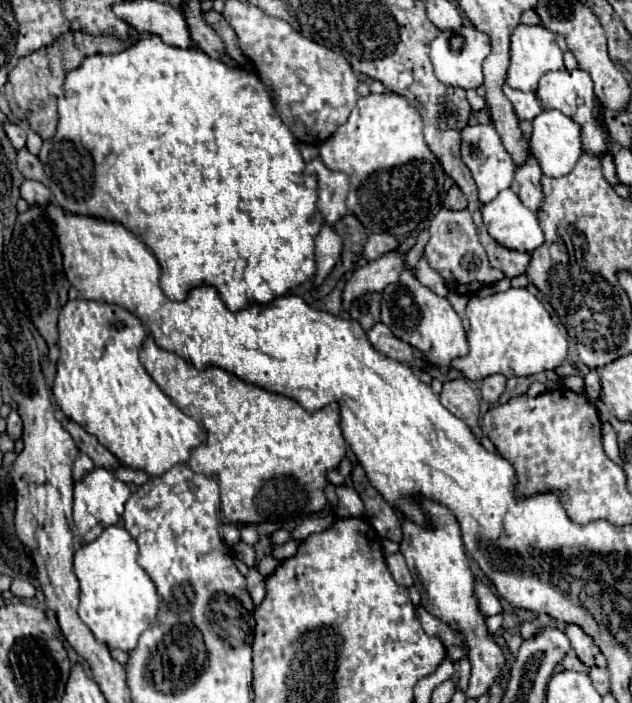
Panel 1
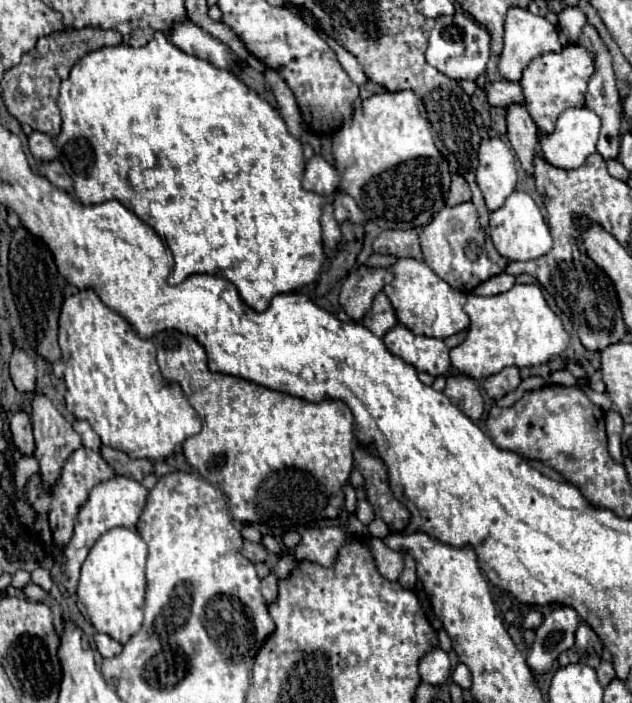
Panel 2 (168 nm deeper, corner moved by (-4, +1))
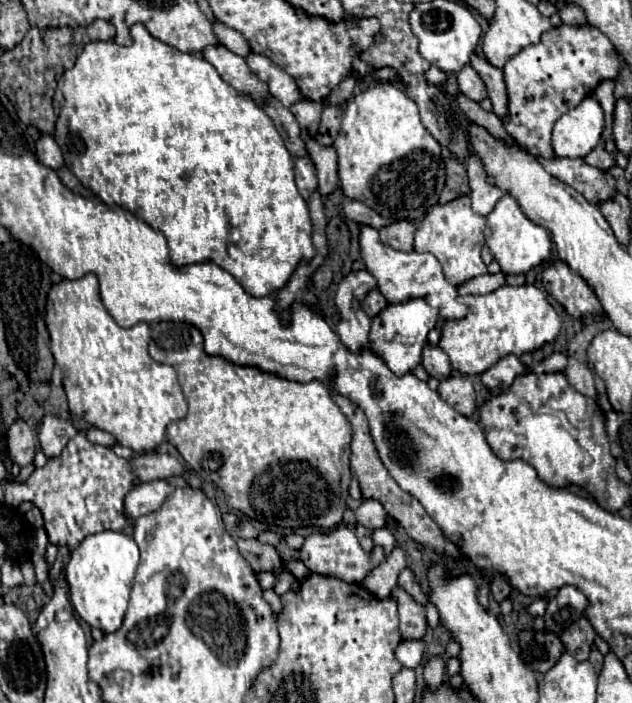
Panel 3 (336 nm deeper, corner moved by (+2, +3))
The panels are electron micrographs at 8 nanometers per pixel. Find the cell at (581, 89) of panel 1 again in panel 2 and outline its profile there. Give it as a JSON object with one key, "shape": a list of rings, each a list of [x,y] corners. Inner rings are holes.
{"shape":[[[568,44],[560,52],[548,52],[534,58],[522,72],[520,86],[524,94],[524,106],[538,126],[538,134],[546,136],[554,132],[558,116],[570,106],[584,106],[584,94],[590,76],[594,74],[594,58],[580,44]]]}

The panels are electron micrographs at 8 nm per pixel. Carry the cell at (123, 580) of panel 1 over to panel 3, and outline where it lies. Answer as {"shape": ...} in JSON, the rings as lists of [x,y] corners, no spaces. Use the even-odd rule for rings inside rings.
{"shape":[[[104,530],[100,534],[86,536],[78,548],[72,550],[66,564],[66,580],[70,586],[70,602],[78,616],[92,628],[104,634],[116,632],[128,610],[134,572],[138,566],[138,546],[132,536],[124,532]]]}

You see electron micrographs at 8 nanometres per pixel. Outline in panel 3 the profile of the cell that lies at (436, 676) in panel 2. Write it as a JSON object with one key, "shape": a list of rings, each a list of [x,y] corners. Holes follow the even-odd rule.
{"shape":[[[414,640],[414,642],[402,642],[396,648],[396,658],[404,668],[418,668],[424,662],[426,656],[426,644],[424,640]]]}

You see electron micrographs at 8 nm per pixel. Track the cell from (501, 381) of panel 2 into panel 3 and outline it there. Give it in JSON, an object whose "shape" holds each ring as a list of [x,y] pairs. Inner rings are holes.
{"shape":[[[506,356],[482,374],[482,384],[490,390],[494,388],[506,390],[520,372],[524,372],[524,364],[516,356]]]}

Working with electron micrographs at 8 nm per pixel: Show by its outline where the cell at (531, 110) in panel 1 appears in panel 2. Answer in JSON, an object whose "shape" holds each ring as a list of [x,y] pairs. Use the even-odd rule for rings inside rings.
{"shape":[[[492,82],[484,88],[484,94],[486,94],[486,100],[490,106],[510,106],[512,102],[520,102],[524,104],[524,98],[522,98],[522,88],[516,84],[516,82]]]}

